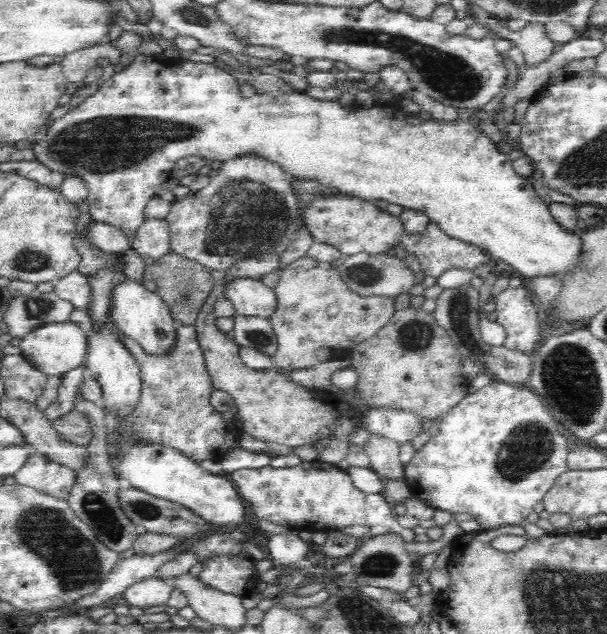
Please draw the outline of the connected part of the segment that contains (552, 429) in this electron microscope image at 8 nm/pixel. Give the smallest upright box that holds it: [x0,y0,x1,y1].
[403,379,569,531]

